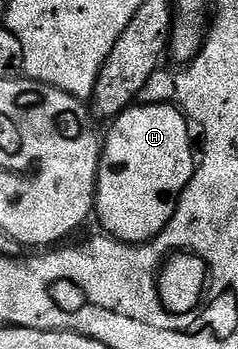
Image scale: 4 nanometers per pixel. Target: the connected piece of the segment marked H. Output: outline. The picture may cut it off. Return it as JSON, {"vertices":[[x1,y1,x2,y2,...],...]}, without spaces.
{"vertices":[[144,103,134,104,132,107,125,107,120,110,121,114,117,117,117,122,114,123,113,126,109,129,109,134,106,132,103,137,103,144,101,146,101,162,99,163,99,171,97,172,97,199,95,202,95,217,98,217,101,220,101,225,106,234,108,236,113,237,116,241,127,241,130,243,140,243,142,241,149,241,152,237,157,237,161,232,165,230,167,227,167,223,173,216,175,215,175,211,177,210,177,201,181,198,181,192,185,190,185,188,191,183,191,179,193,178,193,172,197,170,197,162,198,158,195,156,195,149,193,153,193,141,189,138,189,128,191,128,190,122,187,120,184,113,181,112,180,109,176,107,170,107,168,104,162,103,160,105,147,105]]}

